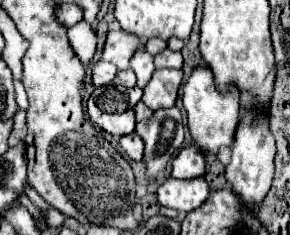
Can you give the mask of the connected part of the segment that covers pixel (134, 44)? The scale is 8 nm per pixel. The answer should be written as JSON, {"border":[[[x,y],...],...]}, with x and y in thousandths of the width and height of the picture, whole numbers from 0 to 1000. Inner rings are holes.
{"border":[[[379,132],[366,166],[366,200],[352,226],[352,260],[393,268],[407,294],[441,294],[448,251],[469,217],[490,217],[497,183],[469,149],[434,149],[434,132]]]}

